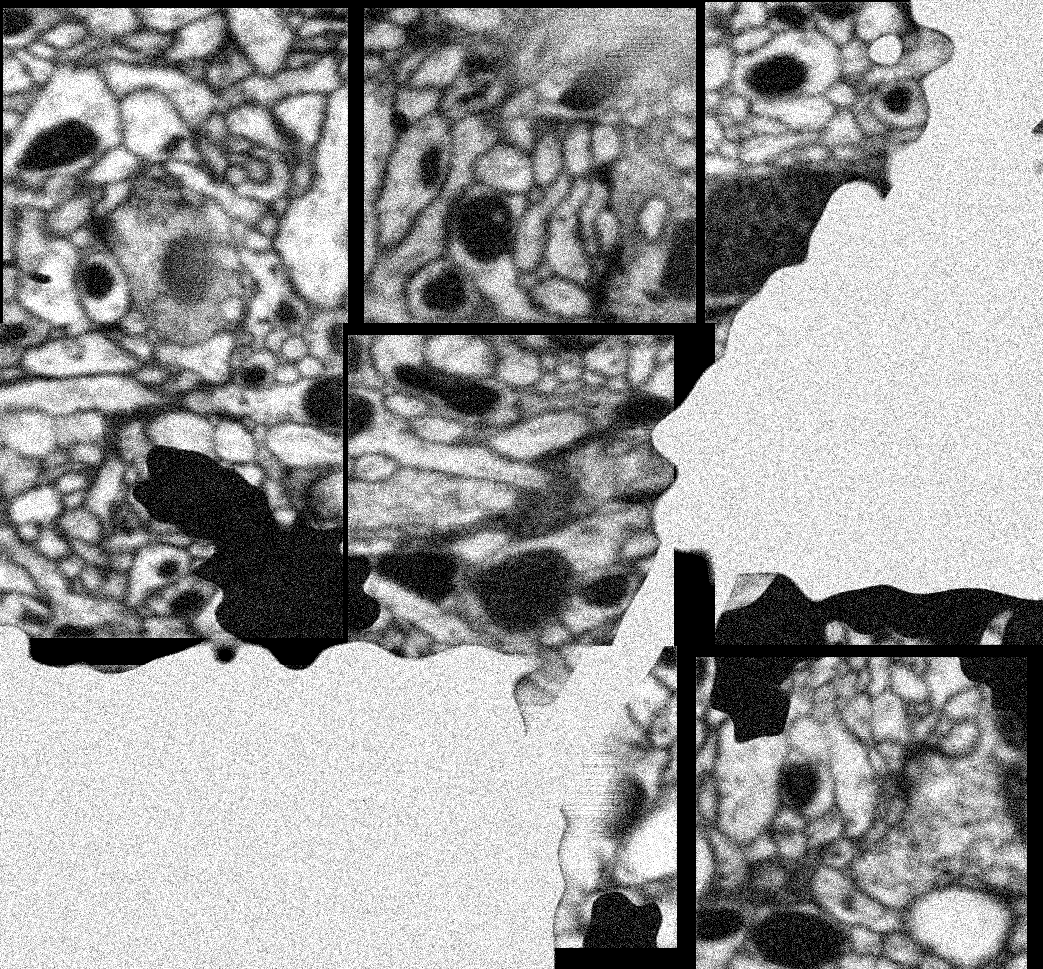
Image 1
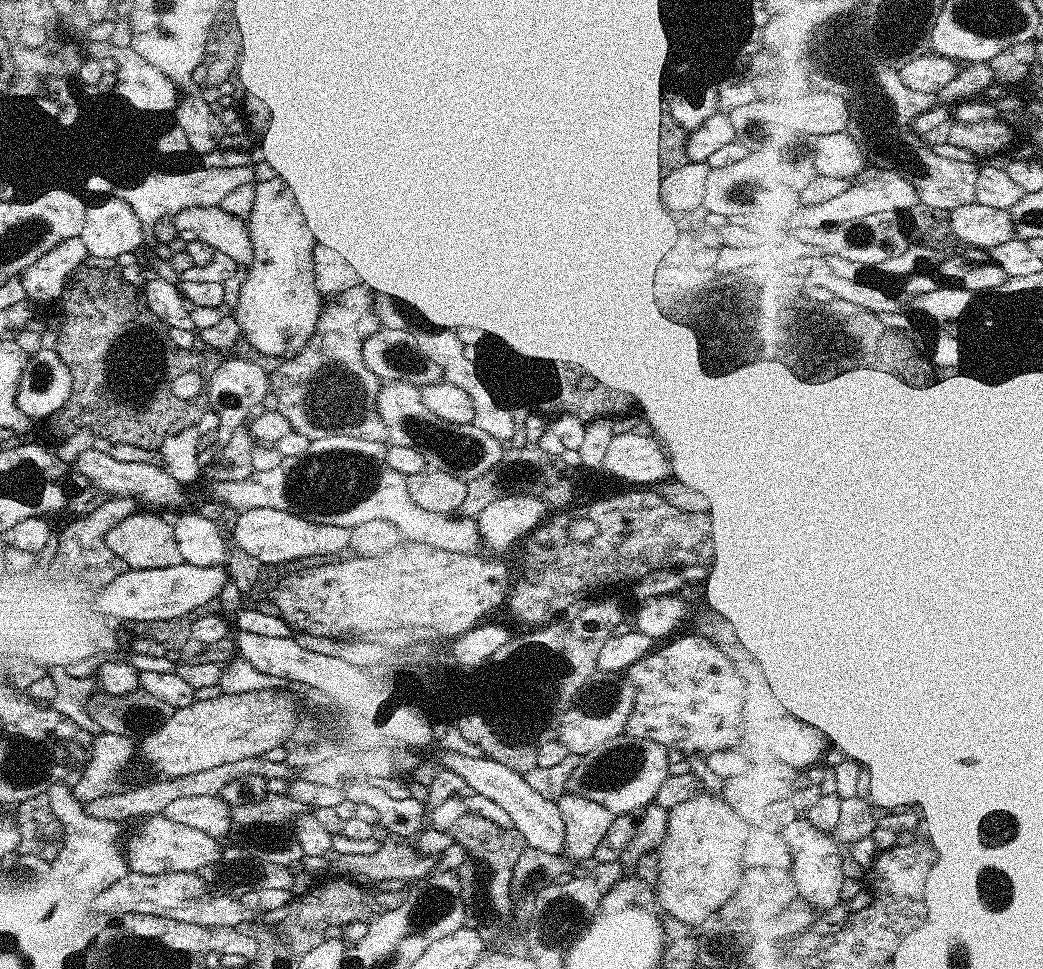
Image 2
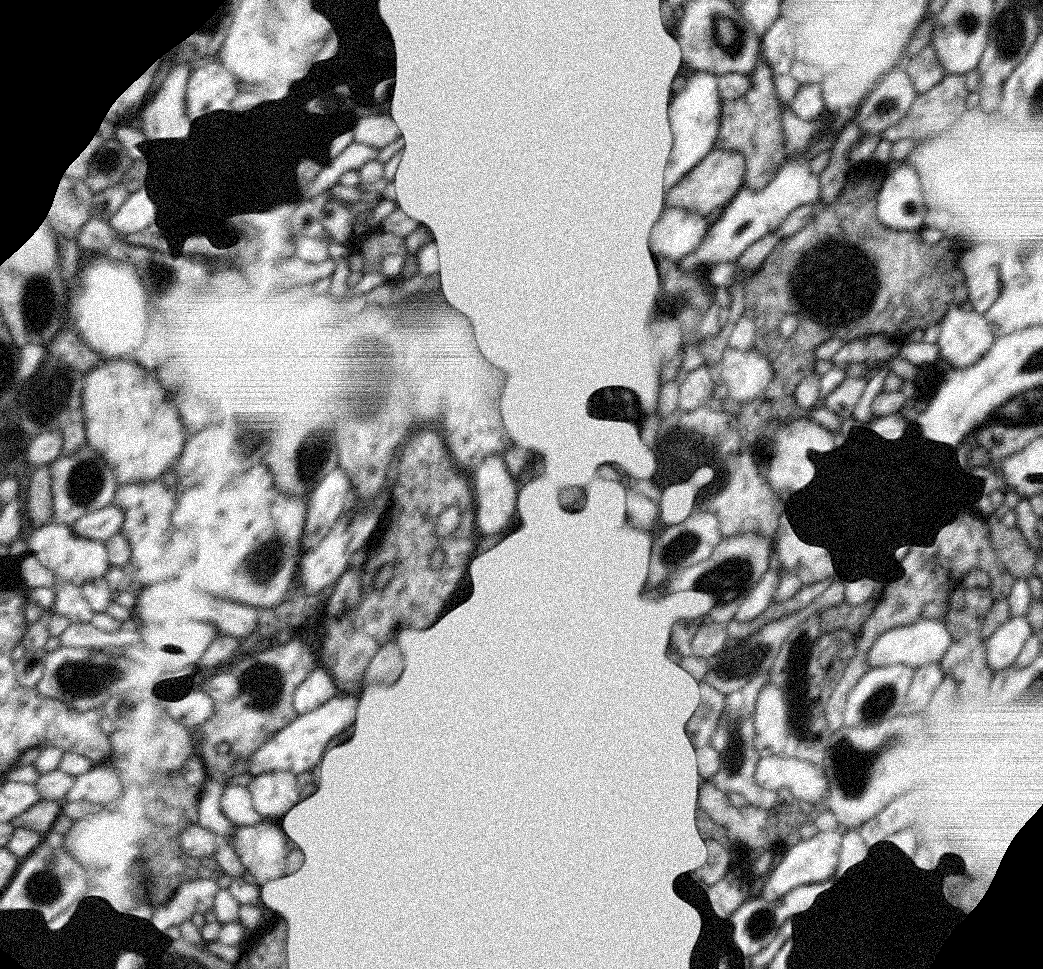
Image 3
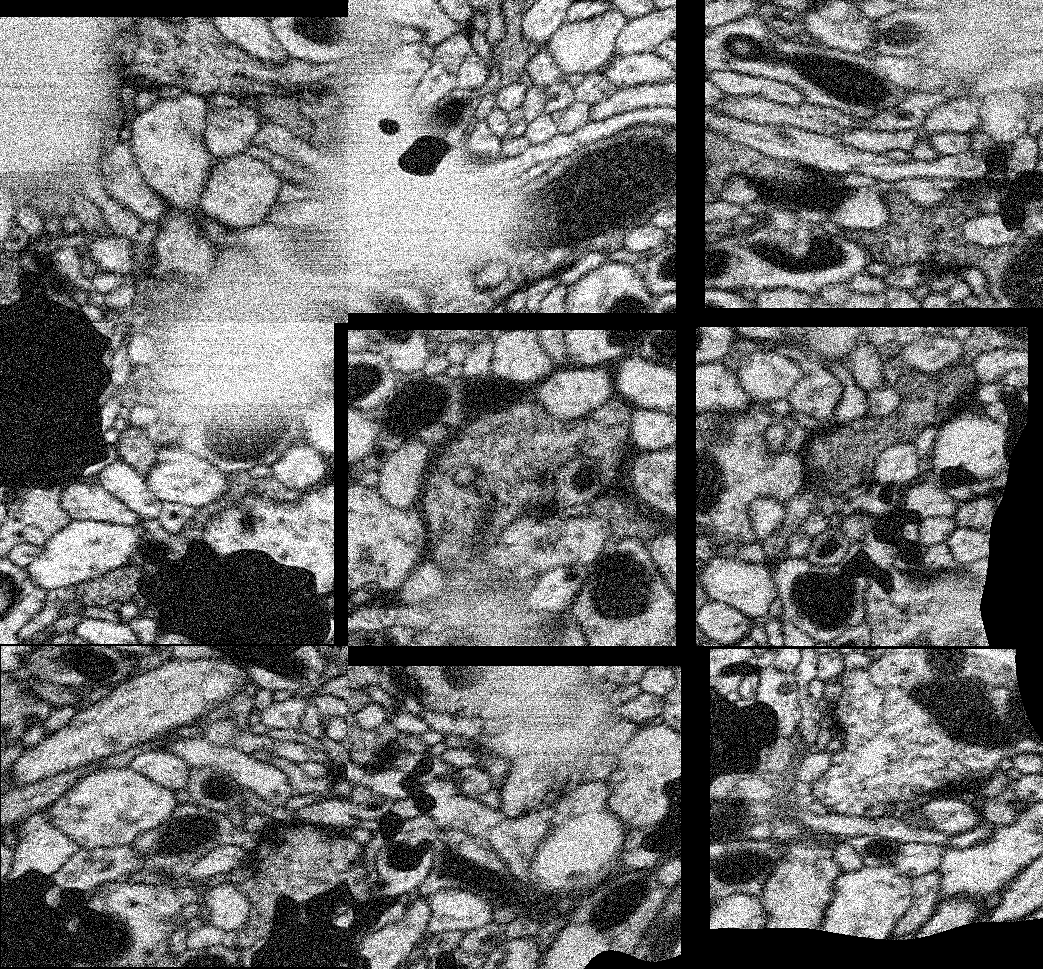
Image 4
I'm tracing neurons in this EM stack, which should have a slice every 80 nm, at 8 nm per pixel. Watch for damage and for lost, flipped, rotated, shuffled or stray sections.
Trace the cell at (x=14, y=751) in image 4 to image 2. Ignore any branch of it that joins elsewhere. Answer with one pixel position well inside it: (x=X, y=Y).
(x=40, y=835)

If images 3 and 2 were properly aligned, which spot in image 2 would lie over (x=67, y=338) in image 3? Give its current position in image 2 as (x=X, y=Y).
(x=670, y=966)

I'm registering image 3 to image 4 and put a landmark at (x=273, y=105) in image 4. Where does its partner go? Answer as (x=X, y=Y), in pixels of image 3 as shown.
(x=858, y=614)

